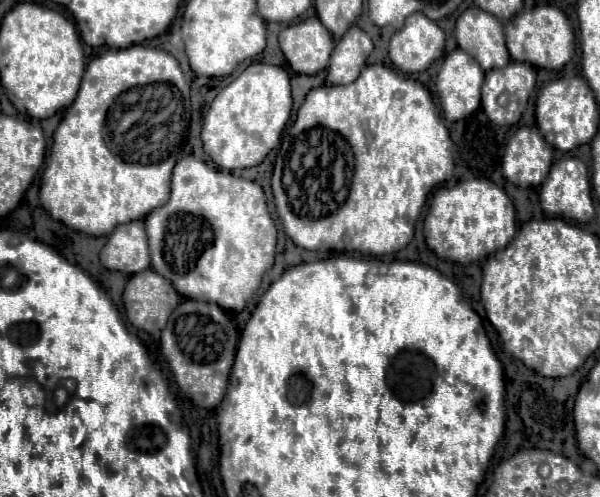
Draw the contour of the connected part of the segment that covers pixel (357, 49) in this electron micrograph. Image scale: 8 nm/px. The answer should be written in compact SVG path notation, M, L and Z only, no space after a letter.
M352 26L346 36L336 44L330 64L326 70L326 84L350 84L358 78L358 72L366 64L368 54L372 52L372 40L364 30Z

